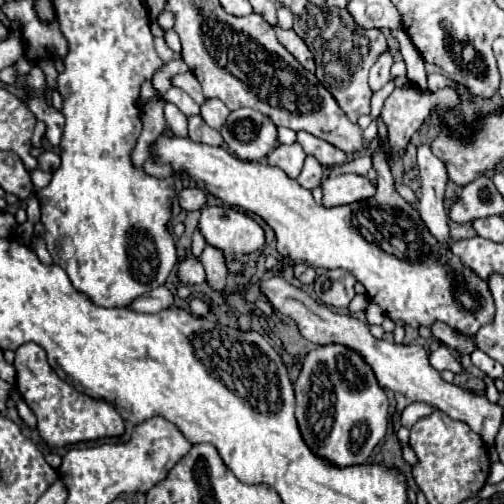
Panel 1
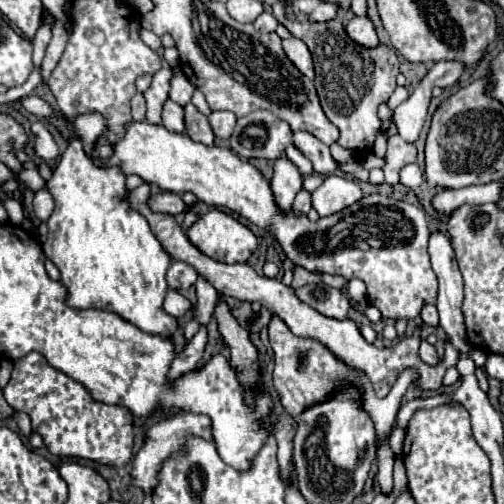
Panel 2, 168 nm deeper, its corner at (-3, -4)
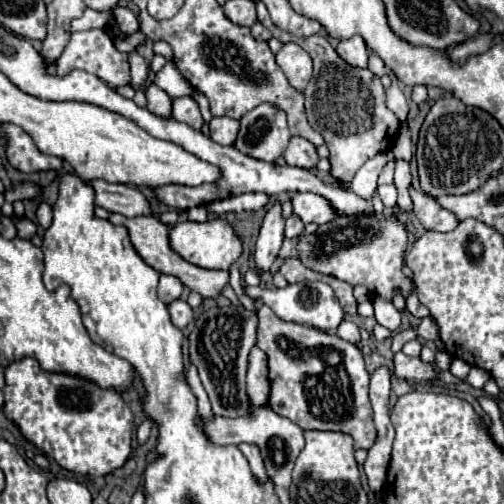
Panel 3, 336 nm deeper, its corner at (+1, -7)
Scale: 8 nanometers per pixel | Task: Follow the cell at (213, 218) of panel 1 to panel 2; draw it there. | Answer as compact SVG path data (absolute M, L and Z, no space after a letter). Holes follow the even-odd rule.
M210 210L188 230L190 242L206 256L234 264L246 262L258 248L258 238L250 228L222 210Z

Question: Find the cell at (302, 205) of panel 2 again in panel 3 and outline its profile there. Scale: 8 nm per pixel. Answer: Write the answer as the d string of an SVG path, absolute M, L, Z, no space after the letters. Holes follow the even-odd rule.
M290 215L286 219L286 227L284 227L284 237L286 239L292 239L292 237L298 237L304 233L304 223L296 217L296 215Z

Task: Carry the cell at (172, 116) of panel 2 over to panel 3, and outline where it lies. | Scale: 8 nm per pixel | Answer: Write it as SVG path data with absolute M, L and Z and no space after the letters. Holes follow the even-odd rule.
M150 83L150 85L146 85L144 93L146 93L146 101L148 101L148 105L146 105L148 111L152 111L154 115L160 115L160 117L172 115L172 99L168 97L166 91L162 91L158 85Z

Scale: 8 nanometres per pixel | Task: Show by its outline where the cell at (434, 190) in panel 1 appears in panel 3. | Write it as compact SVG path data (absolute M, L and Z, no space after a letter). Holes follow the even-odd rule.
M472 366L470 370L471 372L467 376L467 382L469 382L469 384L471 384L474 388L483 388L486 381L490 378L490 374L479 367Z

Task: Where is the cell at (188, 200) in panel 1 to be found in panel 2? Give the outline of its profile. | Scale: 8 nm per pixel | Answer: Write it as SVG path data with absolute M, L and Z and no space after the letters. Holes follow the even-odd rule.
M162 192L162 194L150 196L150 198L148 198L148 206L150 206L154 212L172 214L172 216L190 210L190 206L184 204L184 200L182 200L178 194L174 194L174 192Z

